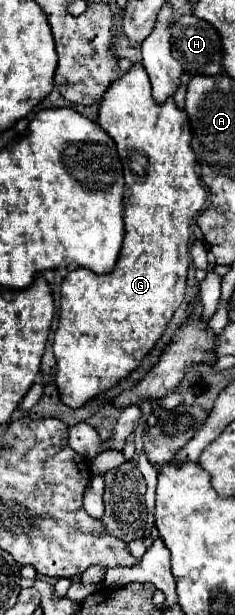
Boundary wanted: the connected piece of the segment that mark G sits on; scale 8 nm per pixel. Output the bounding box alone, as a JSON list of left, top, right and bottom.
[55,62,207,408]

